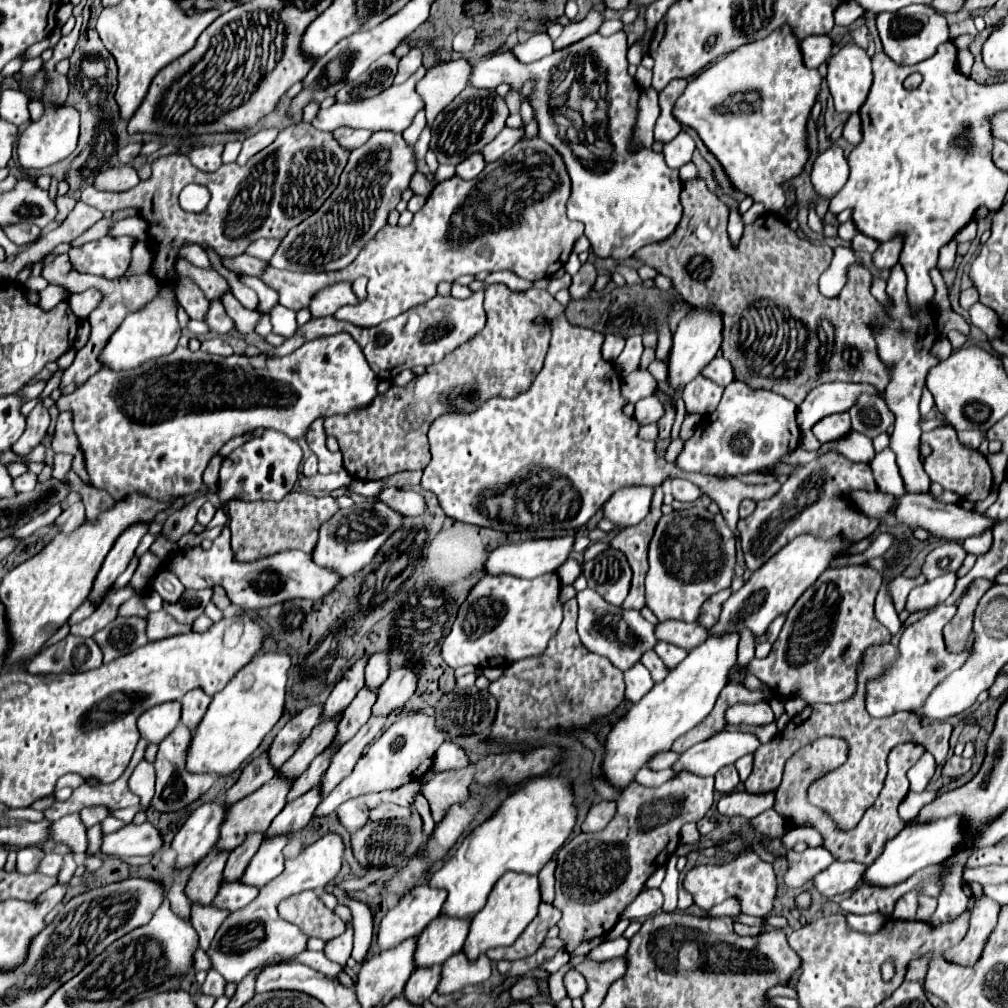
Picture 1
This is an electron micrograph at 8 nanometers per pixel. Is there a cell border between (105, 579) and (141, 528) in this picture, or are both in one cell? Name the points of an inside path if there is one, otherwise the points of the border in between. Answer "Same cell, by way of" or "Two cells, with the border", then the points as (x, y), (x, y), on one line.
Same cell, by way of (104, 575), (113, 568)

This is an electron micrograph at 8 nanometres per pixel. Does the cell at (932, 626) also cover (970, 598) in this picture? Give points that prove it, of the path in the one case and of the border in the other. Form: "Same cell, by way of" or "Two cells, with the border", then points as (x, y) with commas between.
Two cells, with the border (957, 605), (954, 617), (943, 629), (943, 639), (949, 653), (953, 653), (953, 655), (966, 654)

